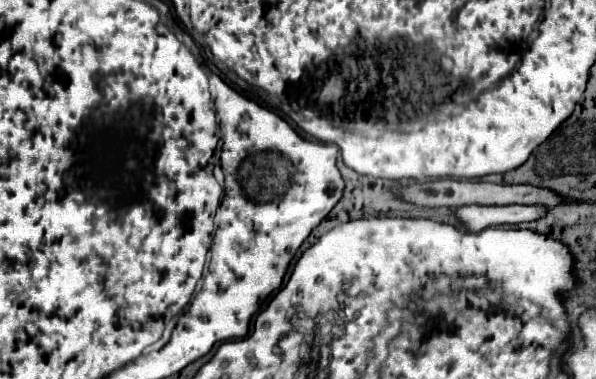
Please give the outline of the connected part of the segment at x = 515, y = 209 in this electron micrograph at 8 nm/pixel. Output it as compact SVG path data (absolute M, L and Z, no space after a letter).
M468 204L454 208L454 216L462 222L466 230L480 232L488 226L498 224L518 224L518 222L532 222L544 216L546 206L524 206L524 204L508 204L508 206L480 206Z

